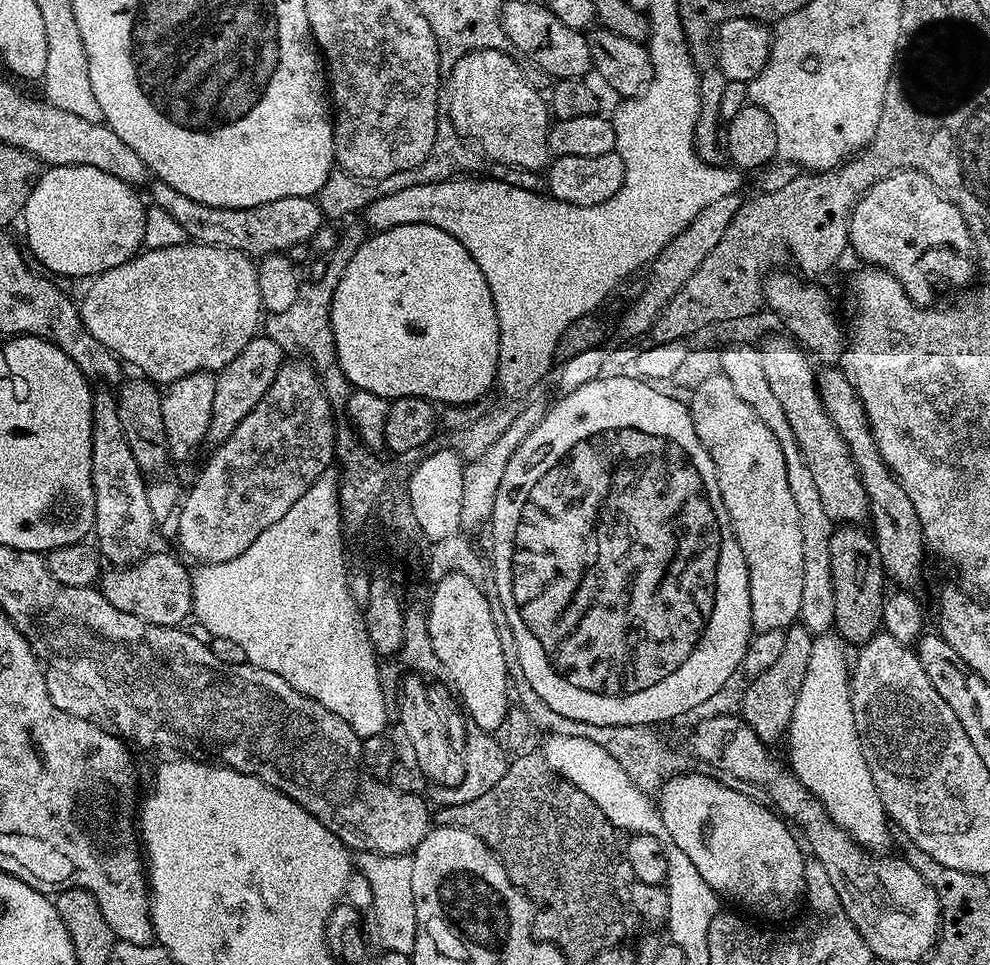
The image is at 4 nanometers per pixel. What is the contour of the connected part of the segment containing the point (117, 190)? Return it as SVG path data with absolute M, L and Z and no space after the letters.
M52 166L47 170L39 173L39 179L32 187L27 202L25 202L24 211L22 213L22 221L24 220L24 228L28 231L28 248L27 251L37 256L46 267L49 273L57 272L60 276L88 276L87 278L95 278L101 272L110 270L114 266L122 266L133 256L141 251L143 245L143 230L146 227L146 204L140 201L140 196L135 187L126 182L122 182L122 178L114 178L114 174L106 174L106 170L97 170L94 166Z

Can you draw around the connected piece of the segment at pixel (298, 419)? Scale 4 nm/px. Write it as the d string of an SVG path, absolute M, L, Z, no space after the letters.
M303 359L291 360L281 364L270 390L266 390L254 410L238 422L236 429L225 440L215 445L216 453L205 462L192 489L183 497L174 525L176 540L181 548L179 551L189 561L217 564L238 558L238 554L247 550L262 530L274 526L274 522L278 522L278 518L282 518L282 514L286 514L286 510L290 510L290 506L294 506L294 502L310 490L315 480L327 468L333 467L336 425L332 407L312 365Z

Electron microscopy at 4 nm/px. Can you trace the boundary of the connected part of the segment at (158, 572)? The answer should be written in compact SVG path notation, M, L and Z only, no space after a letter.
M154 552L144 555L137 564L109 567L98 581L98 591L110 606L122 610L122 614L134 614L134 618L154 626L174 628L183 625L193 615L192 575L189 569L184 569L185 561L179 555Z

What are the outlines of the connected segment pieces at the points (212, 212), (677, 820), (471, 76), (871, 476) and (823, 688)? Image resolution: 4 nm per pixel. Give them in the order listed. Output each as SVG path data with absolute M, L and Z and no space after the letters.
M159 182L153 183L151 188L151 203L166 210L184 228L189 241L232 248L253 258L261 258L269 253L284 254L288 248L299 243L308 244L311 236L326 223L319 203L310 196L278 198L274 202L249 208L219 208L194 202L194 198L186 198L186 194L178 194L178 190Z
M685 770L660 785L658 820L668 831L667 839L678 846L681 856L694 862L706 886L728 895L749 917L764 922L790 919L804 900L806 852L797 833L771 807L763 808L754 797L712 776Z
M481 46L457 58L451 65L452 81L446 84L448 116L458 134L483 152L488 160L540 172L550 164L550 108L545 97L544 100L540 97L541 89L532 83L526 72L524 76L521 61L506 53Z
M878 454L855 457L856 468L860 472L860 481L866 490L868 499L868 516L872 525L870 531L876 537L876 549L885 573L897 580L904 590L915 589L920 575L924 572L924 531L918 514L914 511L914 502L910 502L902 482L886 466L886 462Z
M828 630L817 635L810 650L810 663L806 670L806 679L802 682L802 690L798 692L798 702L787 717L788 720L788 756L794 775L818 798L818 802L826 810L830 819L842 830L846 830L856 843L866 850L874 850L885 845L884 827L890 824L888 812L881 810L878 786L874 786L874 778L870 774L870 766L866 766L866 758L862 754L862 746L858 738L858 726L854 726L854 706L852 705L852 677L846 666L844 641L835 631Z

